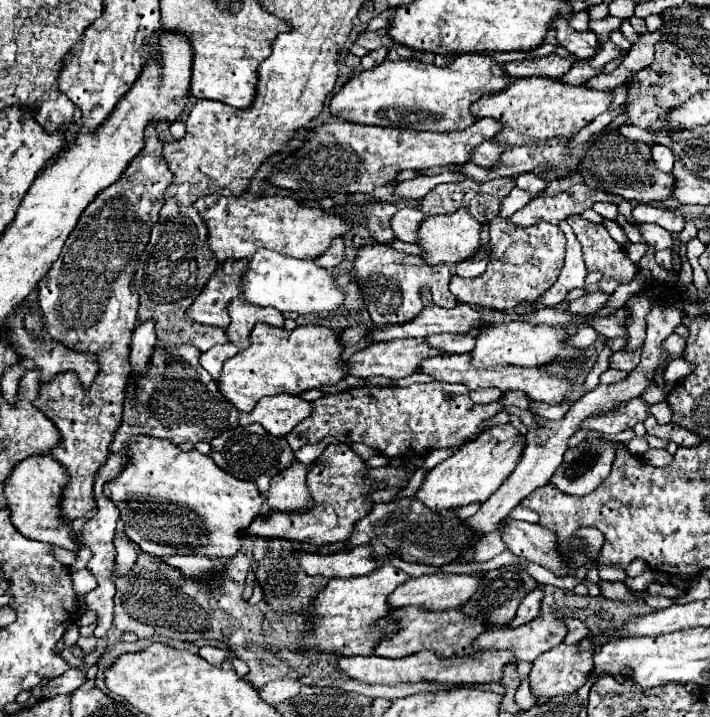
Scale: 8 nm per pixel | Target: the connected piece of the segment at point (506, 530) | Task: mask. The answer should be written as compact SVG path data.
M505 518L501 526L501 540L511 552L545 566L553 574L561 572L561 560L557 560L553 532L545 532L545 528L539 528L539 524Z

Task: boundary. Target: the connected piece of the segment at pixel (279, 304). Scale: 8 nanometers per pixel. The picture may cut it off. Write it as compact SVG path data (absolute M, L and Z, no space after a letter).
M259 248L247 262L247 270L241 276L241 296L257 306L273 306L279 312L311 314L323 310L335 310L343 302L343 294L337 290L329 270L315 266L307 260L283 256L273 250Z

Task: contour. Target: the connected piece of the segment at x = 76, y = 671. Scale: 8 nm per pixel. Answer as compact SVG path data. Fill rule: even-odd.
M71 668L71 670L65 672L63 676L49 680L49 682L43 686L39 700L49 700L49 698L59 696L59 694L71 696L71 694L73 694L77 688L81 688L83 684L85 684L85 670L83 670L83 668Z

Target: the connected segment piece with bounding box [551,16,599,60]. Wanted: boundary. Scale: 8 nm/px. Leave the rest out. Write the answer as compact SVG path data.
M557 16L551 24L551 28L555 30L555 38L561 46L565 46L569 52L573 52L577 58L589 60L591 56L595 56L597 52L597 34L595 32L577 32L575 28L571 28L567 24L567 18Z

